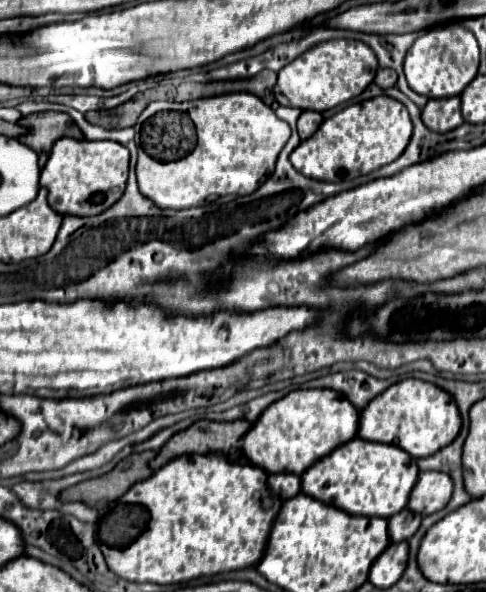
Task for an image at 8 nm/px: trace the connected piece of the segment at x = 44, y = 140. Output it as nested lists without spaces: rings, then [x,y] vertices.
[[[36,112],[20,118],[18,124],[28,130],[18,140],[30,146],[40,156],[40,166],[46,164],[56,140],[64,136],[80,136],[80,128],[74,124],[74,120],[62,112]]]

